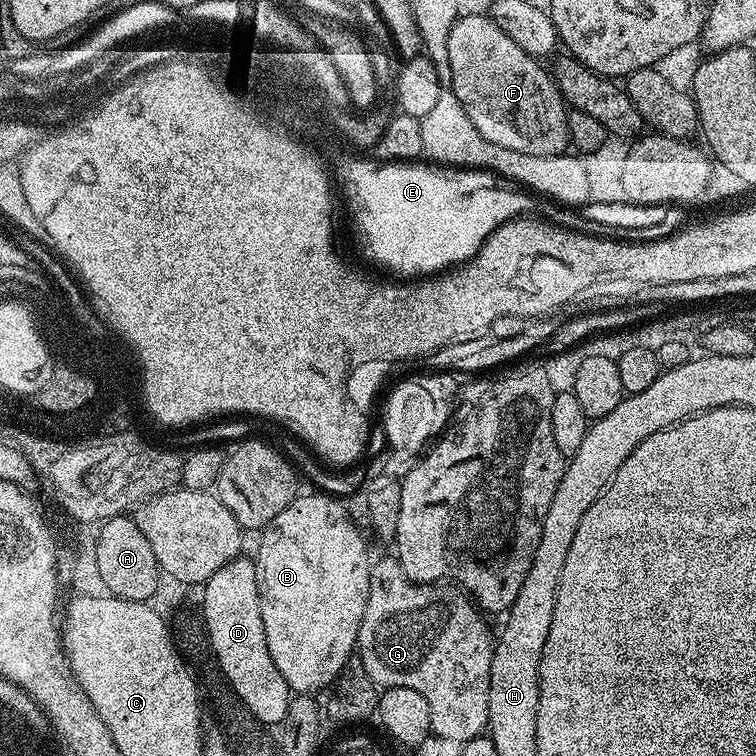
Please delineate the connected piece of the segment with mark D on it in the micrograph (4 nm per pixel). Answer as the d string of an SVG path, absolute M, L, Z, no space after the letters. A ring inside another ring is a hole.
M244 558L226 562L203 583L202 591L202 615L208 629L208 643L212 645L212 654L220 663L222 674L230 682L234 694L242 698L253 721L265 726L281 720L287 709L284 678L278 674L274 658L270 658L270 646L266 646L255 563Z

